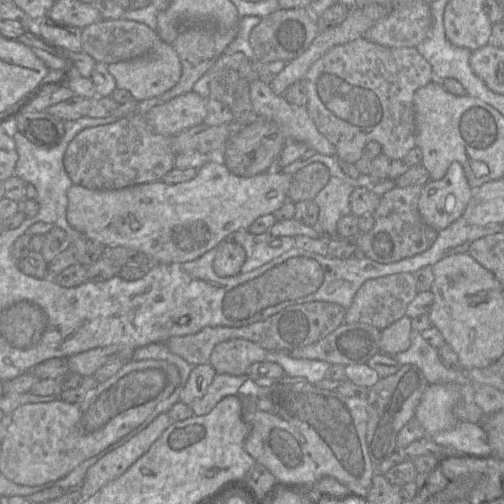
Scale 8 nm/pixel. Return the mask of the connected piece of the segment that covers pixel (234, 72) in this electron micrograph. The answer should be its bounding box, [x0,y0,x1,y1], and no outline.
[208,52,257,128]

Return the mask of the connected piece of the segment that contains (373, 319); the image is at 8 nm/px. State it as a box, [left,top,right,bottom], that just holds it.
[344,272,417,330]

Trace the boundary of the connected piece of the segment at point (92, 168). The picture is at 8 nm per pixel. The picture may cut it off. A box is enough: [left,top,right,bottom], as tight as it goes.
[63,113,174,189]

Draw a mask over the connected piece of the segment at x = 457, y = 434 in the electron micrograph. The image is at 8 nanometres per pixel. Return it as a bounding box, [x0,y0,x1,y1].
[429,421,493,458]

